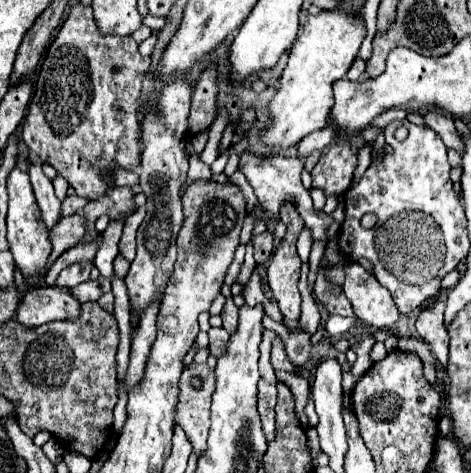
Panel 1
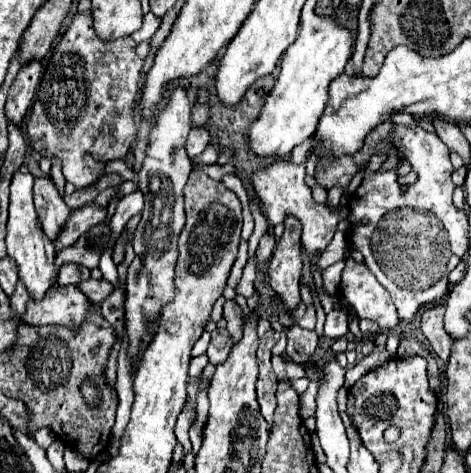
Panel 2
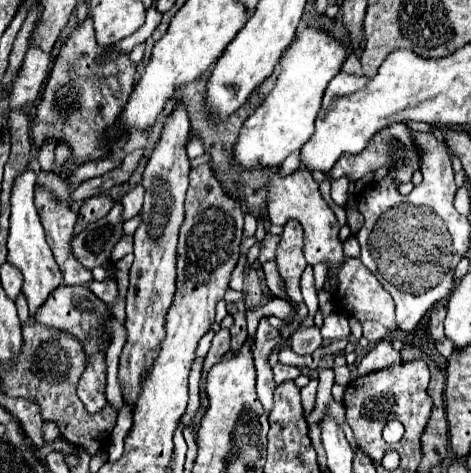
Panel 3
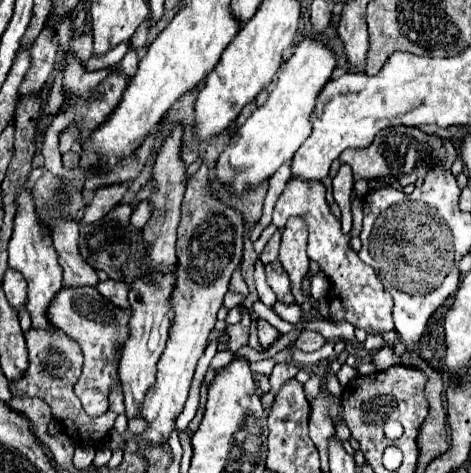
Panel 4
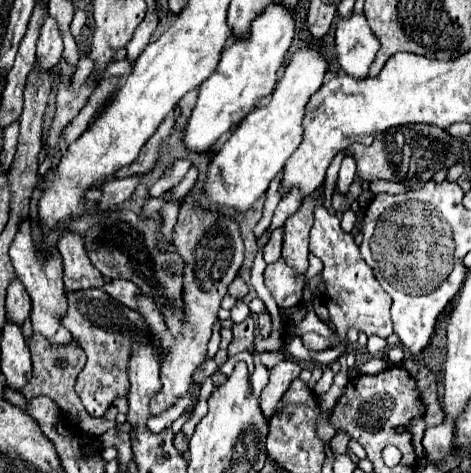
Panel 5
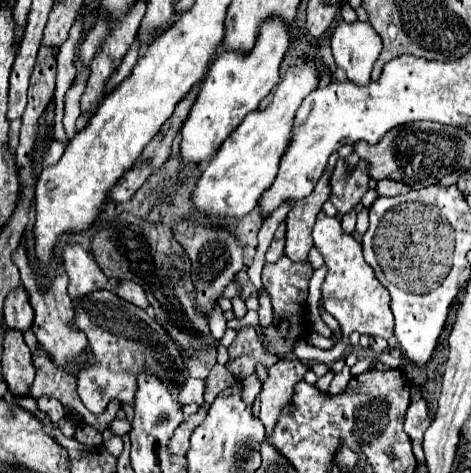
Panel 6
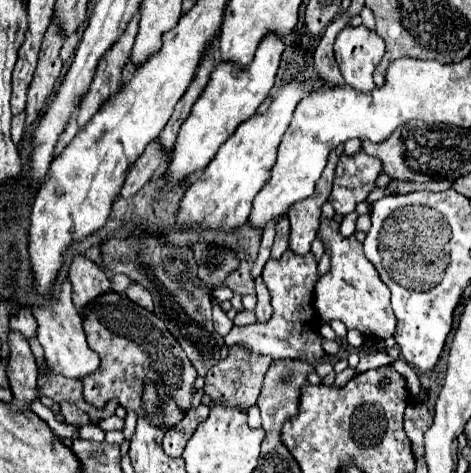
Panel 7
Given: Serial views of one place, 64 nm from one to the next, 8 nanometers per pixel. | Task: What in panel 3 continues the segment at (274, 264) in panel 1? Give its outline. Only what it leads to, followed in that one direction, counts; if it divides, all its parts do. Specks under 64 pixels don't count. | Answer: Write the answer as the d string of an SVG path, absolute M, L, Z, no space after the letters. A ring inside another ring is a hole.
M288 220L280 236L276 264L278 264L280 276L286 280L286 290L292 304L304 302L300 294L300 278L308 262L304 260L302 248L304 248L304 230L296 220Z

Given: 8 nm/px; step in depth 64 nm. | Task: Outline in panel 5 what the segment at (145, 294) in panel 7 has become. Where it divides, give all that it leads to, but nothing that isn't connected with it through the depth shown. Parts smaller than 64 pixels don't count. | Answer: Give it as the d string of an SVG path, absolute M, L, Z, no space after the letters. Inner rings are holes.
M112 280L104 284L104 292L108 292L114 300L126 304L128 308L136 308L136 296L140 294L136 284L132 284L130 280Z

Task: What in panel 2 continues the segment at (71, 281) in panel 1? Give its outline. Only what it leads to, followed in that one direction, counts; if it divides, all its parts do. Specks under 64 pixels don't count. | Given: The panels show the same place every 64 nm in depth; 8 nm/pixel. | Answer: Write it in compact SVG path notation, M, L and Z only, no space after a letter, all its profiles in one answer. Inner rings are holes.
M62 264L60 274L58 274L58 284L68 286L68 284L80 284L82 280L90 278L90 270L80 266L80 264Z

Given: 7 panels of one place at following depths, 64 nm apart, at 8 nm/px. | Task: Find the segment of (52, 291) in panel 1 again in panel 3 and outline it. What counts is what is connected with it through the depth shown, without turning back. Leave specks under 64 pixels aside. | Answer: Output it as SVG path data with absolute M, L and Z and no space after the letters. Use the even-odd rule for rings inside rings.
M60 286L48 296L44 306L38 308L36 322L64 330L82 342L86 350L86 370L78 382L78 398L88 412L100 412L100 408L106 406L106 350L110 344L106 328L112 322L108 304L96 298L96 294L88 290L88 286Z

